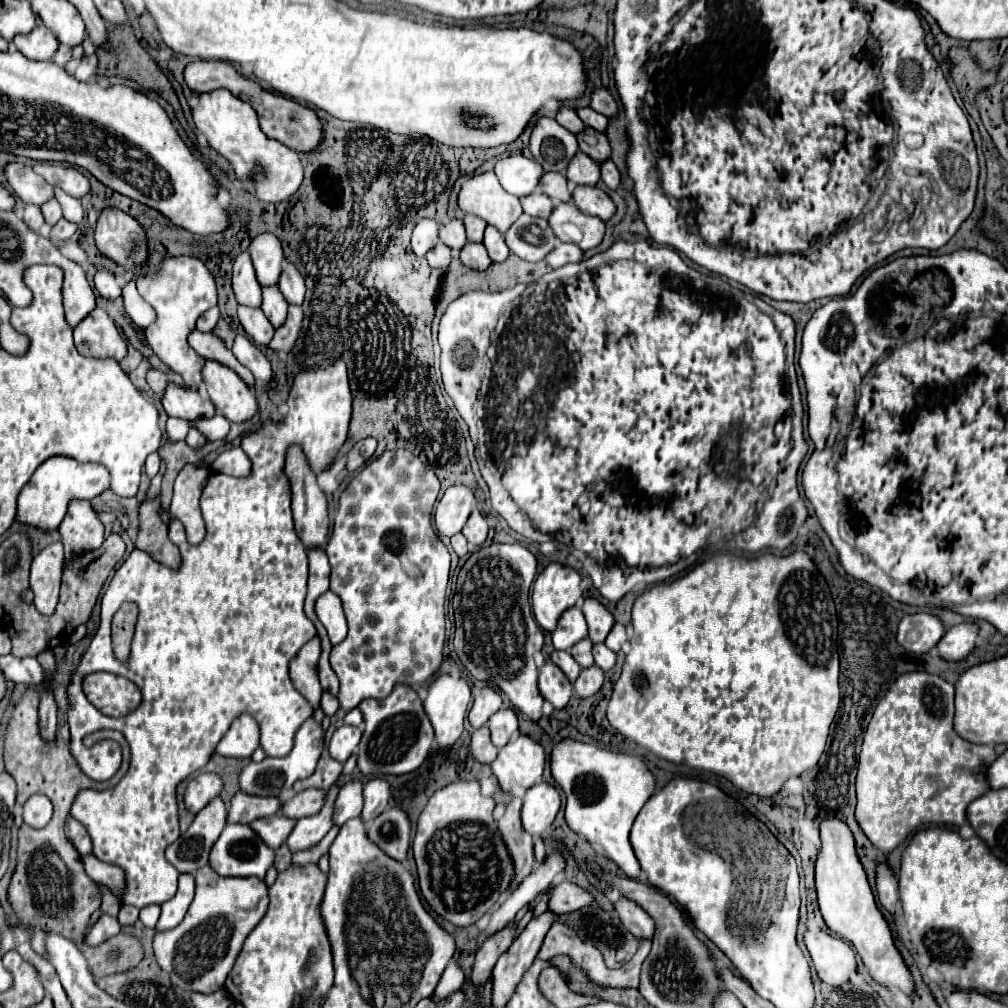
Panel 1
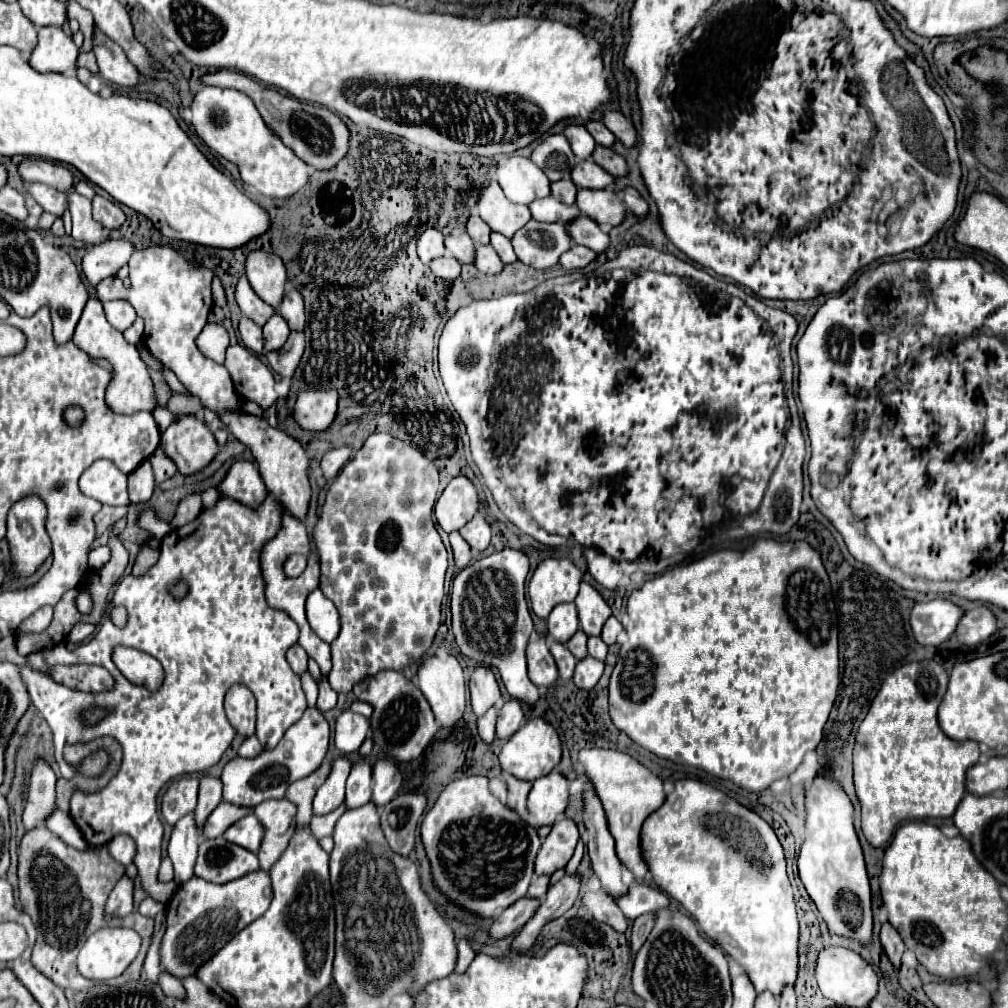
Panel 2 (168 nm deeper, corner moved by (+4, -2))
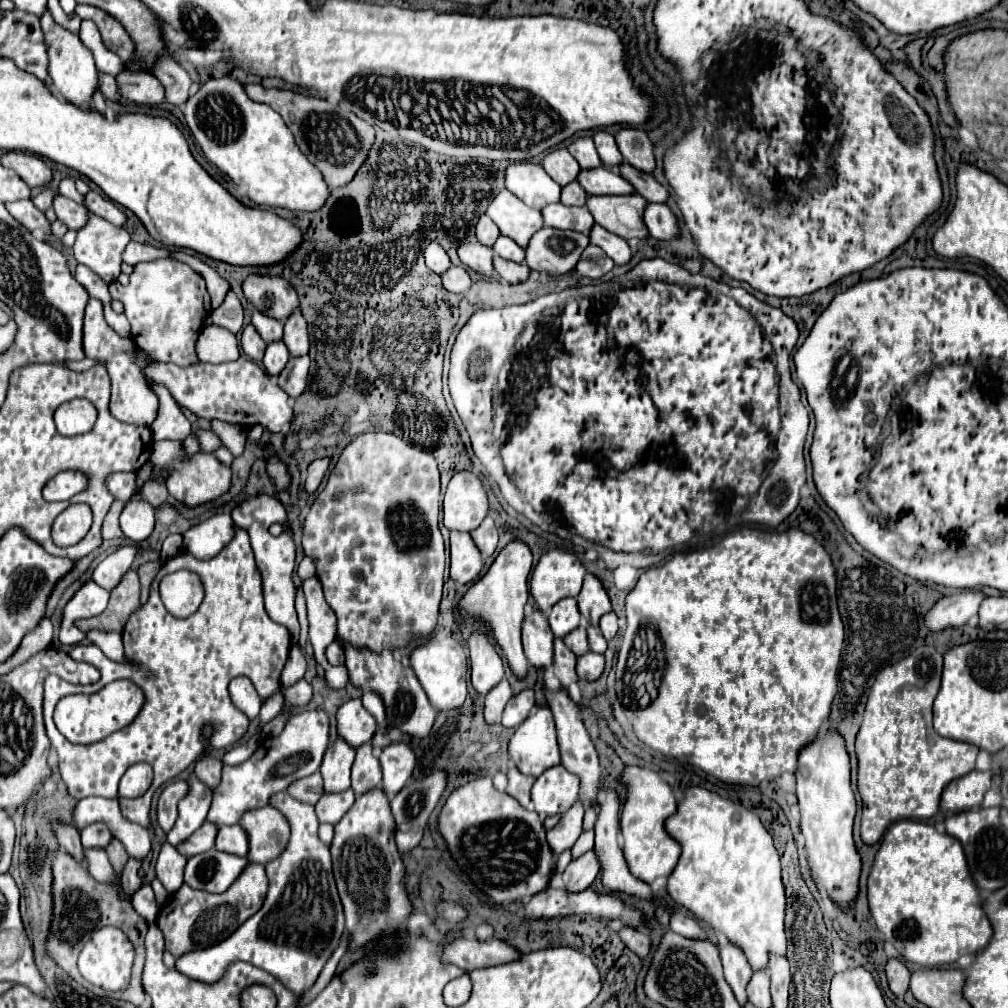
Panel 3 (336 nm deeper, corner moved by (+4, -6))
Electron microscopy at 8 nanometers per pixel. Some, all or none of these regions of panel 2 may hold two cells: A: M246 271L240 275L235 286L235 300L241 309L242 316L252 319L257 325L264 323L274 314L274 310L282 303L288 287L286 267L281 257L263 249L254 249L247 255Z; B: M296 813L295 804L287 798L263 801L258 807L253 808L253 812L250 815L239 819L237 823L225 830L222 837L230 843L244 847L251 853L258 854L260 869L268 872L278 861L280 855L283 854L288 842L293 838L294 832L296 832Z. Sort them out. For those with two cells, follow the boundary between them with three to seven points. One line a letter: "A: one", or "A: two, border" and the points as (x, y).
A: two, border (245, 274), (251, 289), (262, 300), (275, 308)
B: two, border (252, 813), (263, 828), (258, 853)

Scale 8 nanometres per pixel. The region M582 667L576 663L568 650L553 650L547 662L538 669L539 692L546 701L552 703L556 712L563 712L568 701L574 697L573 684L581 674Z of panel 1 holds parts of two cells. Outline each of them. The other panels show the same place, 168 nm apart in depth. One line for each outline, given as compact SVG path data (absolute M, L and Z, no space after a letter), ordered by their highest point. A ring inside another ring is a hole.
M553 650L549 660L558 665L559 669L565 673L572 684L575 683L577 677L581 674L581 665L574 661L573 656L569 654L568 650Z
M549 659L538 669L537 684L542 697L553 704L556 712L563 712L568 701L574 697L573 684L558 665Z

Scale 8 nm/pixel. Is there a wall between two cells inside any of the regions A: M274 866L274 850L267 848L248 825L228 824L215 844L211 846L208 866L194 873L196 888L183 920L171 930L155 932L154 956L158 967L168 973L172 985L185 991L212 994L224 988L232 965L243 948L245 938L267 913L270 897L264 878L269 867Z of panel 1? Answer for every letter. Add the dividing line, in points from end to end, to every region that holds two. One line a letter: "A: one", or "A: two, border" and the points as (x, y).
A: two, border (207, 866), (222, 876), (256, 876), (263, 879)

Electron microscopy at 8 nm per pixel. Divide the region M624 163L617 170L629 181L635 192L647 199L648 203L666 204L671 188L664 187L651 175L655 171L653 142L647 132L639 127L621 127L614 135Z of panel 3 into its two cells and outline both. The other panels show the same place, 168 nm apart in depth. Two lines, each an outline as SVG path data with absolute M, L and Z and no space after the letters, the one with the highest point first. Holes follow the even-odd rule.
M621 127L614 137L624 162L644 173L655 171L654 146L646 131L639 127Z
M627 162L620 165L617 170L620 171L625 180L635 187L637 194L647 199L648 203L667 203L671 188L661 185L653 175L639 171L639 169L635 169L635 167Z

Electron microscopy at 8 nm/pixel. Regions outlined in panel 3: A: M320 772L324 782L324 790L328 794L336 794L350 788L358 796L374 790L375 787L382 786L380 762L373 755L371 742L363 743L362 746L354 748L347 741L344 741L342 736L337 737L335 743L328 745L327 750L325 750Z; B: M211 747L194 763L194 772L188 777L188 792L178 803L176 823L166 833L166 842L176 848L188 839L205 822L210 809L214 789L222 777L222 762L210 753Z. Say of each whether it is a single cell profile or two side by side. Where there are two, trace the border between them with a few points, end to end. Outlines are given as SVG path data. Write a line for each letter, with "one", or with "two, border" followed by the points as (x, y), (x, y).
A: two, border (356, 748), (349, 774), (350, 787)
B: two, border (194, 771), (194, 774), (213, 790)

